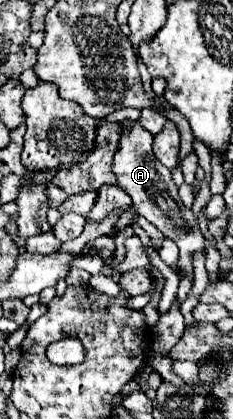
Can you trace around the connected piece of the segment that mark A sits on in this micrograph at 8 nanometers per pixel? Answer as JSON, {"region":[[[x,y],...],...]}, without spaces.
{"region":[[[122,121],[124,125],[124,135],[120,139],[120,147],[114,155],[114,175],[118,179],[118,185],[132,197],[134,205],[138,207],[140,215],[144,215],[150,223],[154,223],[164,237],[172,239],[178,249],[180,249],[180,259],[178,265],[184,273],[184,279],[180,281],[178,287],[178,297],[186,299],[186,293],[192,289],[194,283],[194,269],[192,269],[192,259],[196,251],[206,251],[204,247],[204,237],[198,229],[196,217],[192,209],[184,207],[184,203],[178,197],[178,187],[172,181],[172,173],[154,159],[150,147],[152,147],[152,135],[142,129],[138,121]]]}

